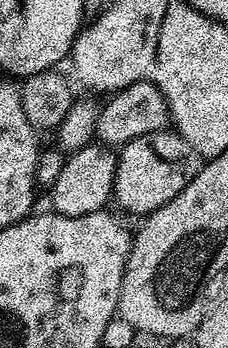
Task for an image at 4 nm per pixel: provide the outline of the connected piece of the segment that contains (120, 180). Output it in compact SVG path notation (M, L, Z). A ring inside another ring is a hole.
M164 130L153 134L141 134L141 138L133 138L133 142L122 145L118 149L115 161L115 186L113 189L114 203L119 203L127 212L132 212L138 218L146 218L149 213L156 212L165 202L173 202L189 182L199 173L201 158L185 138L181 138L174 130Z

